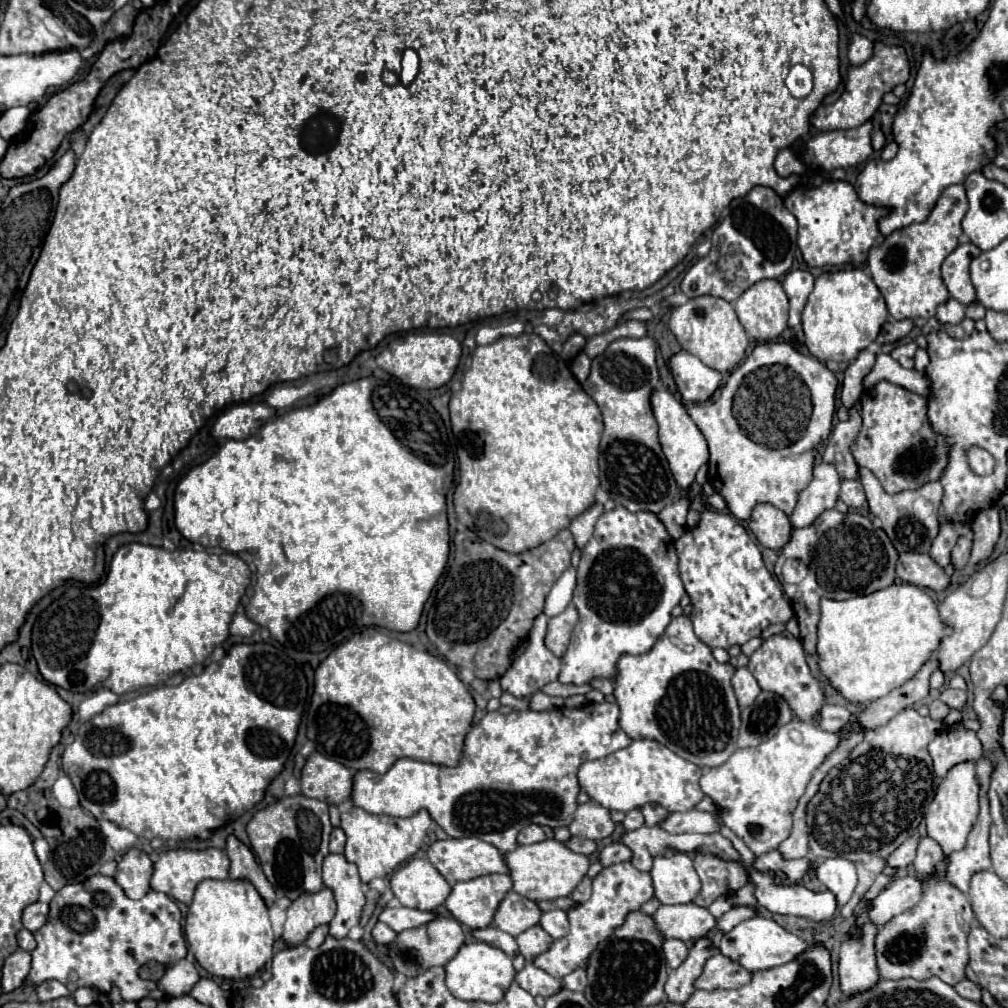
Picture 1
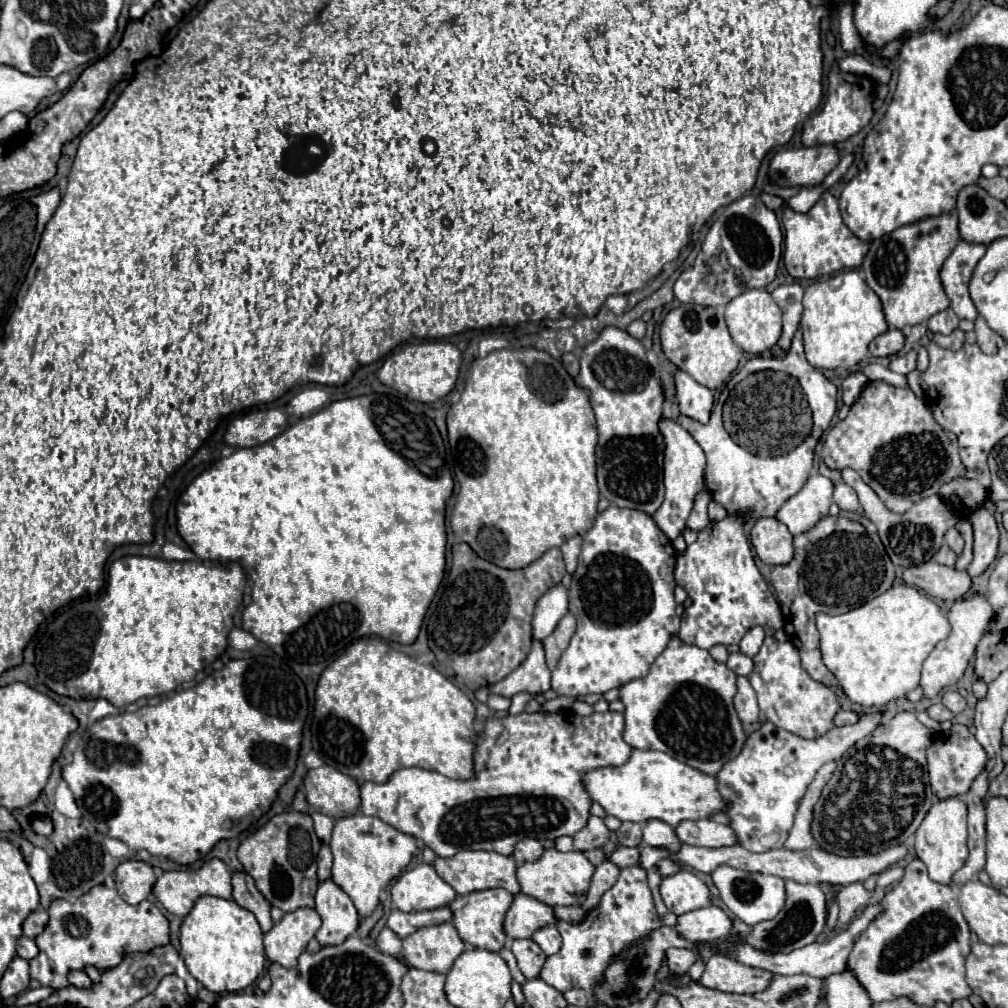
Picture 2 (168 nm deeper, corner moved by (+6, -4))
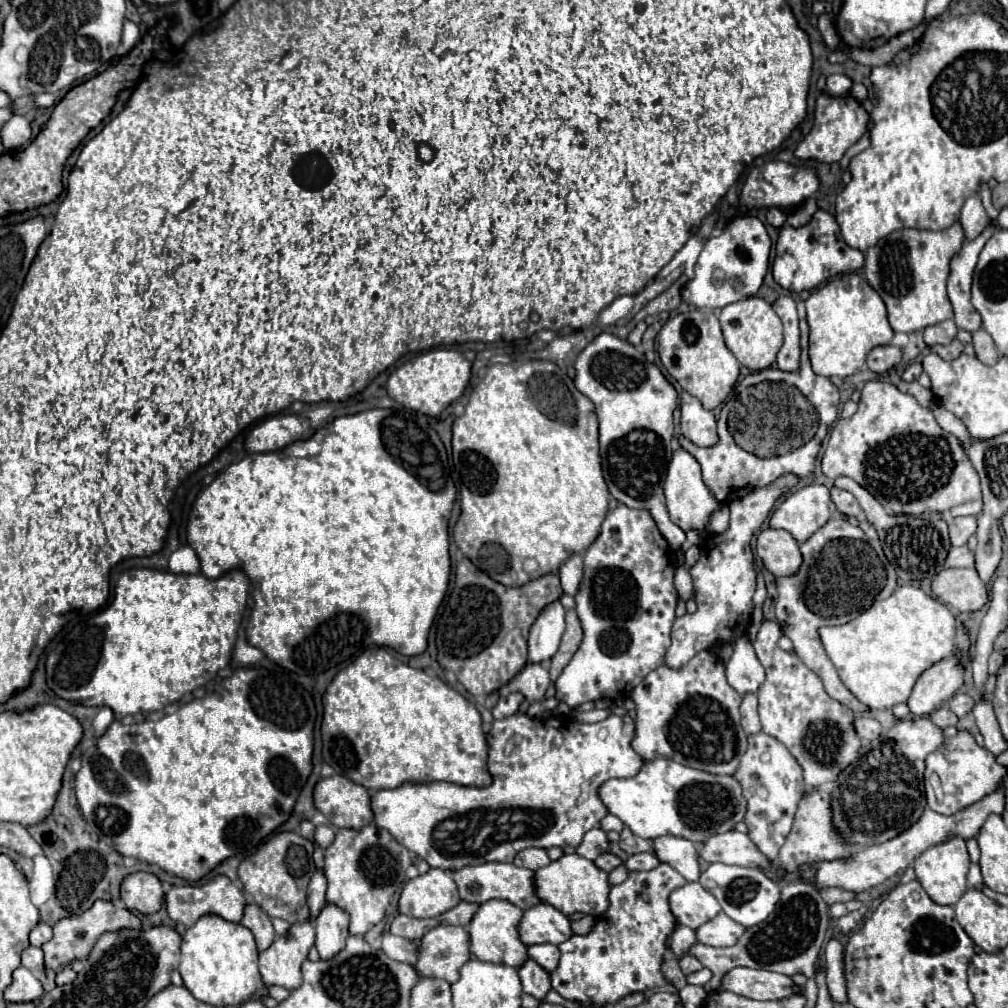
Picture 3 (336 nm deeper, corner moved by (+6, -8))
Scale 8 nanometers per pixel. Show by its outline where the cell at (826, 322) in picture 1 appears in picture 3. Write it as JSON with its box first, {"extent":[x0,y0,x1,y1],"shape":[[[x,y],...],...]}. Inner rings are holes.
{"extent":[806,273,894,375],"shape":[[[858,273],[842,275],[842,279],[834,279],[820,287],[806,299],[806,311],[810,325],[810,361],[816,375],[854,375],[864,367],[866,355],[874,347],[888,345],[894,337],[884,301]]]}

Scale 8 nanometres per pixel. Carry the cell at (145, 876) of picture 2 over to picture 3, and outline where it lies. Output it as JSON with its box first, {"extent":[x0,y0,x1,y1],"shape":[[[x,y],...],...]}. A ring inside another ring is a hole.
{"extent":[120,873,162,915],"shape":[[[132,873],[122,883],[120,899],[126,909],[138,911],[142,915],[152,915],[162,907],[162,883],[152,873]]]}

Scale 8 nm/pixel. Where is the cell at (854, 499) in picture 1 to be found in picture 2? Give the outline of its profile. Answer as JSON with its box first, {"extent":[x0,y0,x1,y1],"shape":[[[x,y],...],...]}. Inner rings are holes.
{"extent":[834,483,858,511],"shape":[[[838,483],[834,487],[834,501],[842,511],[858,511],[858,495],[846,483]]]}

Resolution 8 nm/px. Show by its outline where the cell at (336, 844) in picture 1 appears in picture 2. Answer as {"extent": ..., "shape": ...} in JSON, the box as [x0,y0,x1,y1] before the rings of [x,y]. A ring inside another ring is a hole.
{"extent":[318,843,332,881],"shape":[[[324,843],[320,853],[318,853],[318,877],[320,877],[320,881],[324,881],[332,875],[330,869],[332,869],[332,851],[330,851],[330,845]]]}

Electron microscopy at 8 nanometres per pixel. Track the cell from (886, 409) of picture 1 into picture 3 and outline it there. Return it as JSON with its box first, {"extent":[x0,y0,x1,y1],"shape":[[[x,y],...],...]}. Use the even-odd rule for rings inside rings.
{"extent":[822,381,982,515],"shape":[[[868,381],[862,389],[862,399],[858,403],[858,411],[850,419],[838,419],[828,447],[822,457],[822,471],[826,477],[850,477],[868,489],[886,509],[896,515],[922,515],[924,511],[948,511],[954,505],[982,499],[980,479],[964,455],[958,439],[948,435],[934,419],[930,409],[918,405],[912,395],[900,393],[892,383],[886,381]]]}

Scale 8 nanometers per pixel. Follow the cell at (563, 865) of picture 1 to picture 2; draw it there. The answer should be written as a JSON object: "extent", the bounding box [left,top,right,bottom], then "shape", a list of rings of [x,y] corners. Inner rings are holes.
{"extent":[516,849,594,907],"shape":[[[544,849],[542,857],[536,861],[524,861],[516,867],[516,877],[520,883],[520,891],[528,897],[534,897],[550,907],[554,905],[572,905],[576,899],[588,891],[590,877],[594,873],[594,865],[580,853],[580,851],[568,851],[562,853],[558,849]]]}

